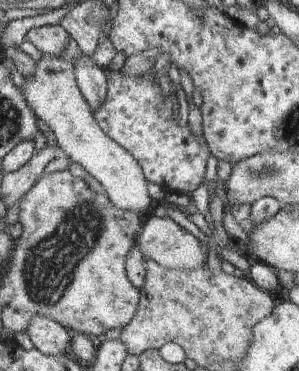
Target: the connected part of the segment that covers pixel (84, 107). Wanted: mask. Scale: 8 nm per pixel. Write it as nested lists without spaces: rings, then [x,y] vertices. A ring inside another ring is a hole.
[[[46,56],[37,63],[34,76],[25,80],[22,90],[25,100],[56,136],[60,153],[92,175],[116,208],[146,214],[152,200],[139,161],[100,128],[76,80],[75,66],[61,57]]]

